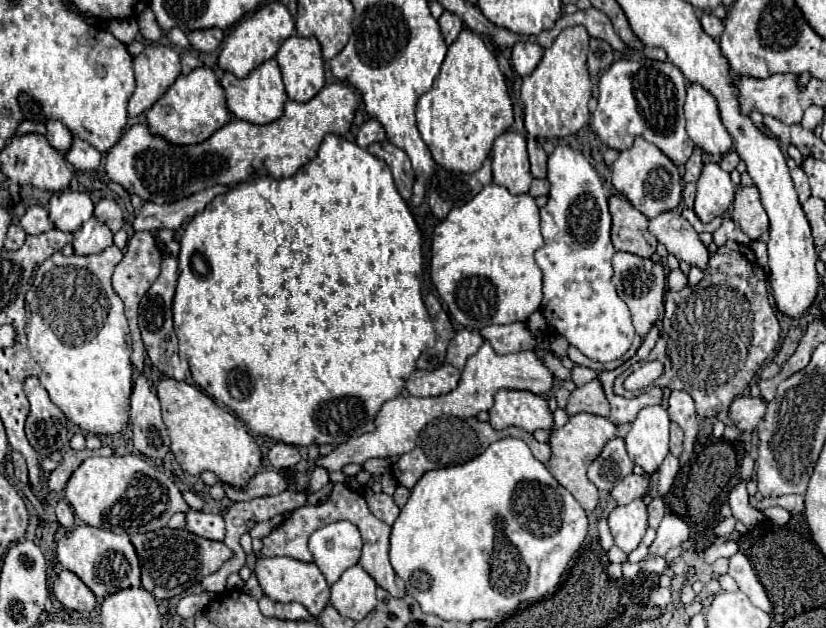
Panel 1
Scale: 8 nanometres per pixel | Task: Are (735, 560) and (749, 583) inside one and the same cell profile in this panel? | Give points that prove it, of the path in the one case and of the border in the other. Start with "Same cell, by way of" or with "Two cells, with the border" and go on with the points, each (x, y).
Same cell, by way of (746, 569)

